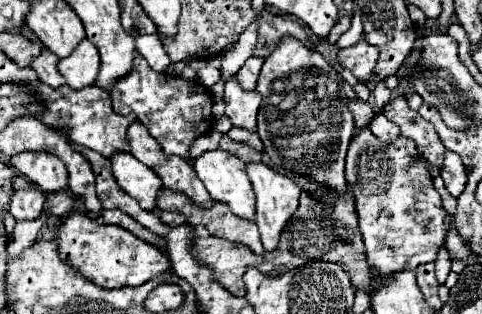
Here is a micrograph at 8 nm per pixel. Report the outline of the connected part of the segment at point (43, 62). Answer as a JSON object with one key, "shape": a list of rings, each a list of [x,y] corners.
{"shape":[[[43,49],[43,53],[37,59],[33,59],[31,69],[37,71],[39,79],[45,85],[49,85],[49,87],[61,87],[61,85],[65,85],[65,79],[57,71],[57,63],[59,63],[59,57],[55,53]]]}

